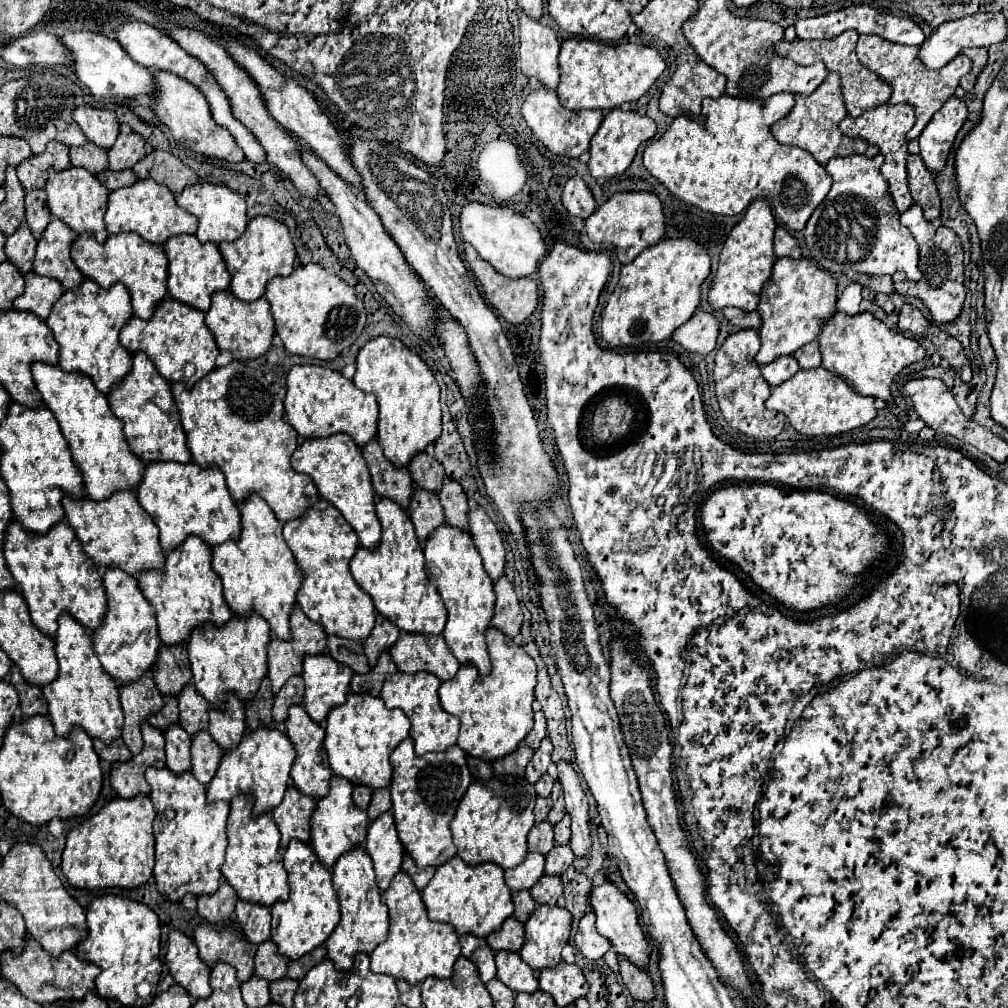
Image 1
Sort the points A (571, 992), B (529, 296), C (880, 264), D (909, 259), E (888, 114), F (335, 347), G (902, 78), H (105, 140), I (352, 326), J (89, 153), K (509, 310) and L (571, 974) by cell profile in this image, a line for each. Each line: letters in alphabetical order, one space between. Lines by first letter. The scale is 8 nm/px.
A L
B K
C D
E
F I
G
H
J

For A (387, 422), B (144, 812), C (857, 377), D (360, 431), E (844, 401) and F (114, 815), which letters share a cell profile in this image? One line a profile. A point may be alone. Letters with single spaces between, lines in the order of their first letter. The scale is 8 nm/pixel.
A
B F
C
D
E

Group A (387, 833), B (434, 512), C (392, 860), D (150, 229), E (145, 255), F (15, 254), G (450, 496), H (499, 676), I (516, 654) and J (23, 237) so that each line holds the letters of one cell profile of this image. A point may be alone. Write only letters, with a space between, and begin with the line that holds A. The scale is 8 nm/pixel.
A C
B
D
E
F J
G
H I

